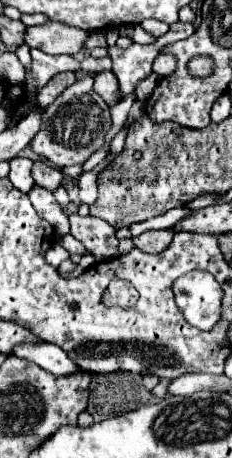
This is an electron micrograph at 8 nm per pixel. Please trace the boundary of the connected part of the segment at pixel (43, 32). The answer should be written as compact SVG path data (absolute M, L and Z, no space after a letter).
M46 22L44 26L32 26L26 32L26 44L46 54L76 54L84 48L90 32L66 26L62 22Z

